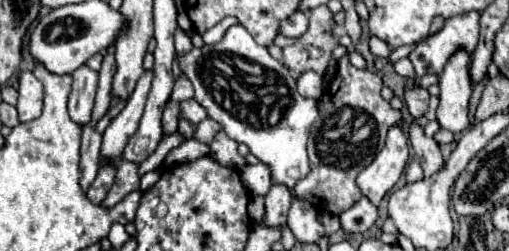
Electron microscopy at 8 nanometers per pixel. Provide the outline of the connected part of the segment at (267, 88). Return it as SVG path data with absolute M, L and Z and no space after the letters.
M231 26L221 42L213 46L193 48L185 56L177 56L177 60L181 70L189 76L189 80L195 86L195 100L207 110L209 118L219 122L229 138L249 146L251 154L255 154L263 164L271 168L273 182L293 188L297 180L309 174L309 158L305 146L309 138L309 128L319 118L317 102L311 102L311 98L303 98L297 92L289 68L275 60L265 46L259 46L243 26Z

